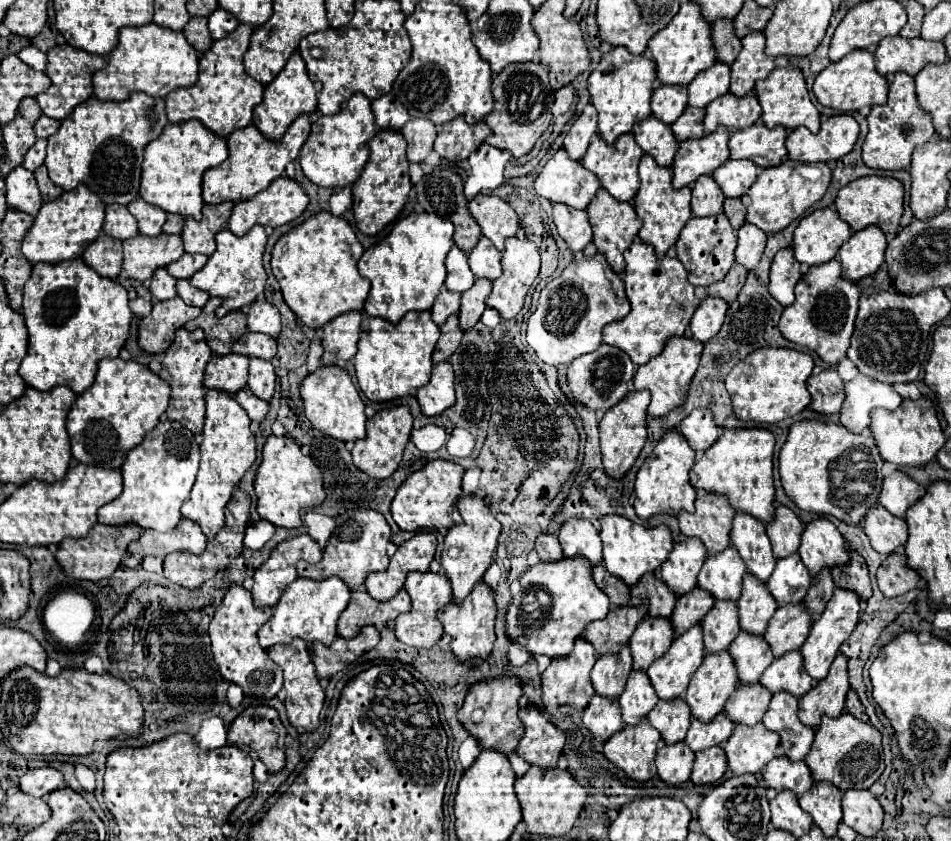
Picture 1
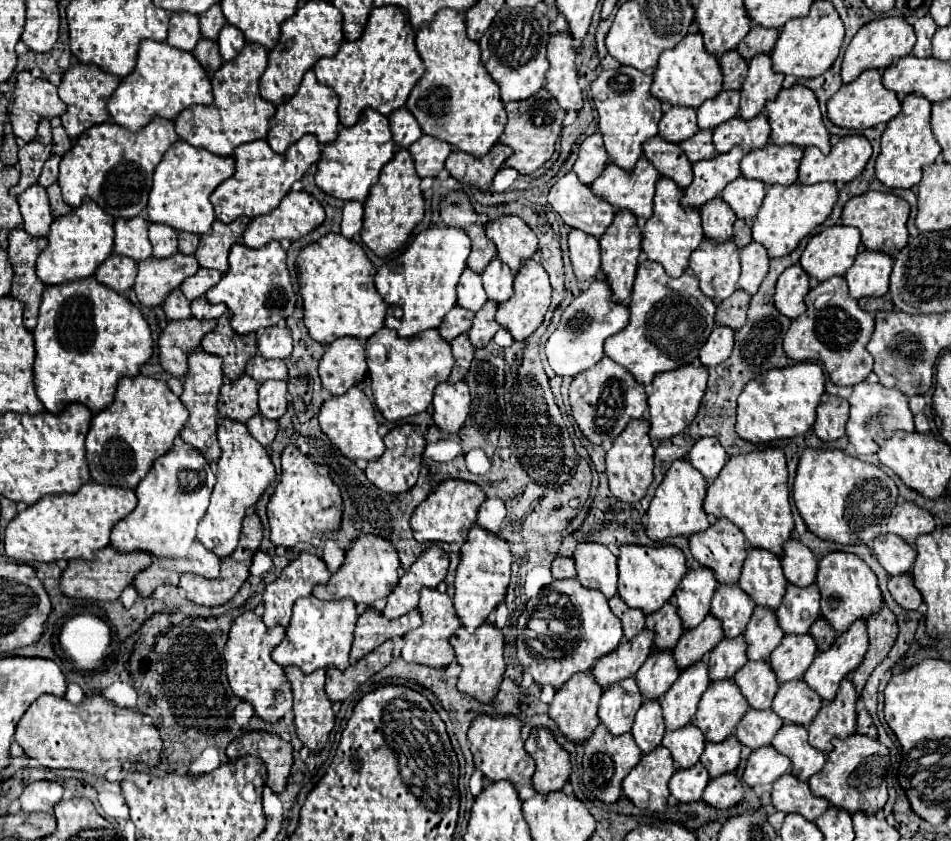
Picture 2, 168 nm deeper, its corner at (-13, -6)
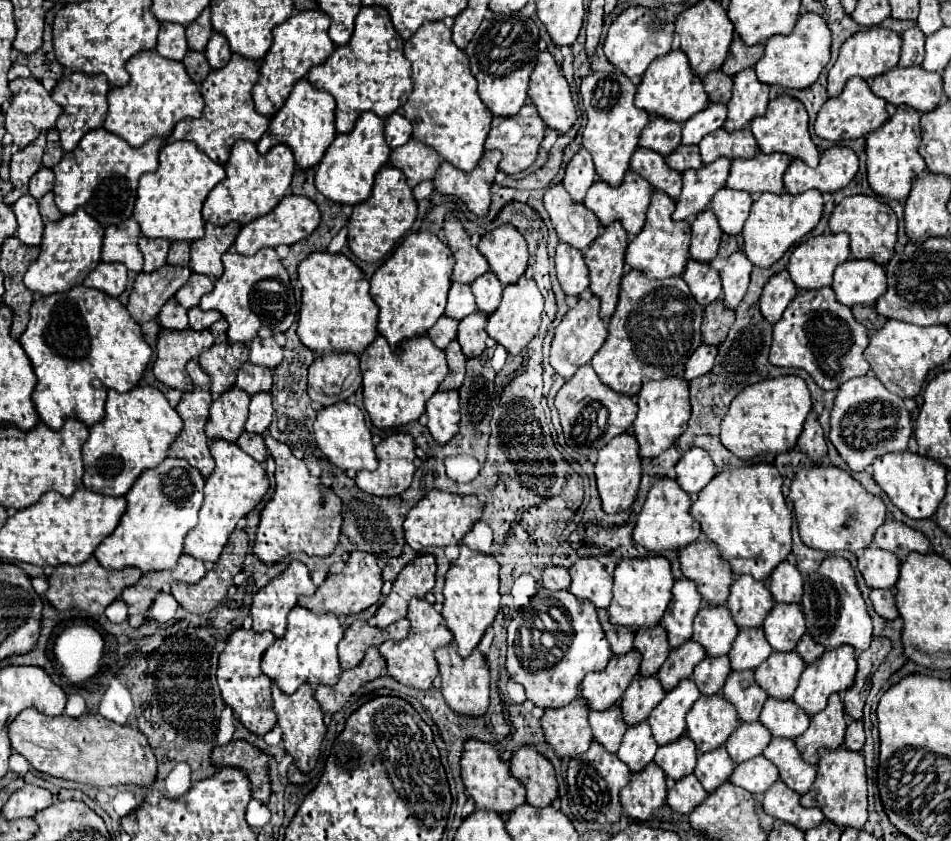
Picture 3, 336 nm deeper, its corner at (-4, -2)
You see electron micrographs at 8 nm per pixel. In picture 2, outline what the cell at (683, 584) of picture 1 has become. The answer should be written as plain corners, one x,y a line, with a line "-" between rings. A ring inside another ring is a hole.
690,569
676,591
676,611
684,629
694,629
710,611
710,601
718,583
710,569

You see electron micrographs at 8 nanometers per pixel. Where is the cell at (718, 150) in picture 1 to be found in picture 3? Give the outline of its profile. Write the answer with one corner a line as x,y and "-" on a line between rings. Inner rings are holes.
719,157
717,161
703,165
699,169
689,169
683,173
683,191
677,199
677,209
673,219
691,219
701,213
713,195
725,187
725,181
731,171
731,159

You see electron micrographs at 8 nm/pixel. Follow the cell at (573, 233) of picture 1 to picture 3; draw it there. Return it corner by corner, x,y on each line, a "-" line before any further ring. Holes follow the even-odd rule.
563,241
557,245
555,269
565,295
581,295
589,287
589,269
583,253

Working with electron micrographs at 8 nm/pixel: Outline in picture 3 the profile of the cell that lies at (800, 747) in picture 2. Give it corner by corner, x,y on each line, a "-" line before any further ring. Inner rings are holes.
773,737
763,755
779,769
779,777
787,787
795,789
801,795
809,791
815,779
815,767
801,757
791,739

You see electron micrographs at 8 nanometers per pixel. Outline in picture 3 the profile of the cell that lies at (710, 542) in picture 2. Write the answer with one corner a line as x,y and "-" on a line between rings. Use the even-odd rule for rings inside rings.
709,539
689,543
679,551
679,561
683,575
697,583
697,589
707,603
721,605
727,601
733,571
721,557
717,543

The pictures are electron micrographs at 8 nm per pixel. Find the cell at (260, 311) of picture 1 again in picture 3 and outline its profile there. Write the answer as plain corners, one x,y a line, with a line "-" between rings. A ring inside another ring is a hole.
255,337
251,341
251,353
249,353
249,361
255,365
267,365
267,367
277,367
283,359
283,351
281,347
275,343
273,337
269,339
261,339

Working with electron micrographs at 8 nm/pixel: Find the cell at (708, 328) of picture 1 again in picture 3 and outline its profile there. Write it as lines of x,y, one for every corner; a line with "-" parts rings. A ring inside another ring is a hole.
707,343
699,345
697,351
689,357
689,361
685,365
685,379
691,381
695,377
709,373
715,363
715,357
717,357
717,345
707,345

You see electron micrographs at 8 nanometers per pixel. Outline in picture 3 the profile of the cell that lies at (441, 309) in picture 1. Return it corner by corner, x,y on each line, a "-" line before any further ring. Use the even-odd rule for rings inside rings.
441,317
431,329
429,329
429,337
431,341
439,347
439,349
445,349
453,337
457,337
457,325
459,321
457,319
451,319
451,317

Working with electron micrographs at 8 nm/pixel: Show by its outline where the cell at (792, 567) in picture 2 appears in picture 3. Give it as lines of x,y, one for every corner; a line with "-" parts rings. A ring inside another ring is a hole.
785,559
771,573
769,589
777,603
799,603
803,595
803,575
797,569
797,563

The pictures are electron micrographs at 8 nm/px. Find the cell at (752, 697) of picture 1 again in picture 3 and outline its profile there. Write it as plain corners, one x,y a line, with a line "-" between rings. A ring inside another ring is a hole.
753,721
753,723
741,723
737,731
729,735
725,747
731,759
735,763
741,763
755,755
761,755
763,749
769,745
769,741
771,741
771,735
767,727
763,727
759,721

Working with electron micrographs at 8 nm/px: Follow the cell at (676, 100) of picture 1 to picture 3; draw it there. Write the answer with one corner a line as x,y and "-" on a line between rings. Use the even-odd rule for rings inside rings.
655,117
643,129
639,145
659,151
663,155
669,155
681,143
681,131
683,131
681,123
677,123
673,119
665,119
665,117

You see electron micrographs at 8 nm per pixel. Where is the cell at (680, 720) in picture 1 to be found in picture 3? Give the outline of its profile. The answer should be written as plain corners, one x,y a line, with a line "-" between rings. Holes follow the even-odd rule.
681,735
681,739
673,743
661,745
655,755
655,763
671,779
681,779
683,775
693,773
695,759
697,759
697,747
687,735

